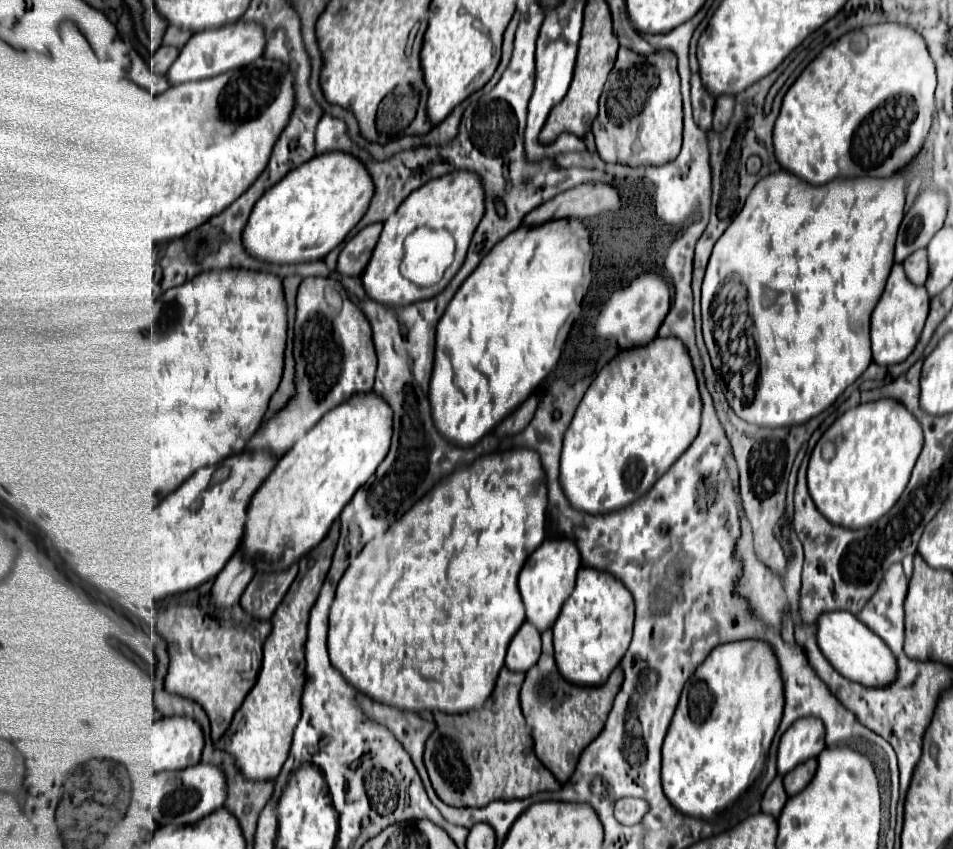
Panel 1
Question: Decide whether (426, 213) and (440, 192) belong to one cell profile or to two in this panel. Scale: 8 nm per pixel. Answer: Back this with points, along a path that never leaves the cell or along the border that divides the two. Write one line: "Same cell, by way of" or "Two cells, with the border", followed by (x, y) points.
Same cell, by way of (437, 204)

